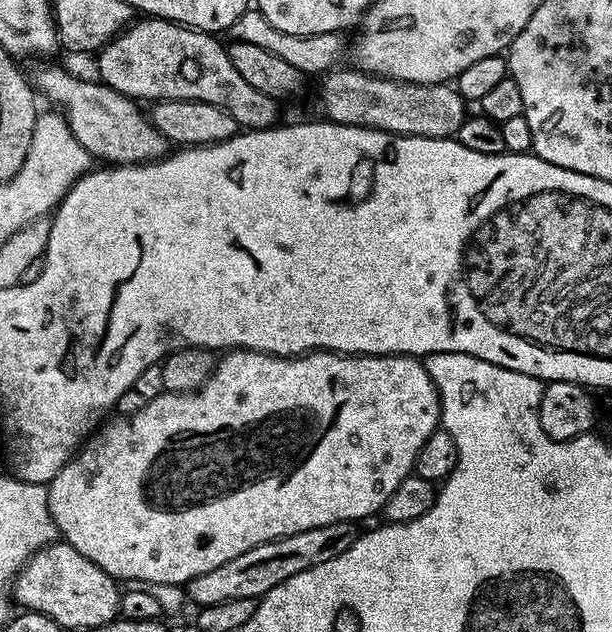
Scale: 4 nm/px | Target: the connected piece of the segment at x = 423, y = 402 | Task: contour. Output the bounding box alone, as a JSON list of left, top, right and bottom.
[47,350,441,587]

